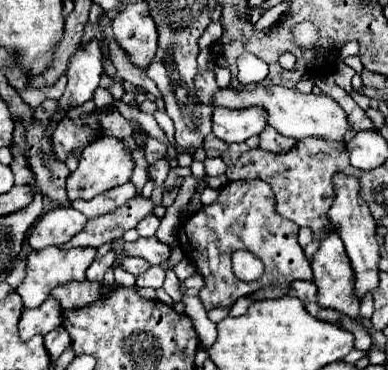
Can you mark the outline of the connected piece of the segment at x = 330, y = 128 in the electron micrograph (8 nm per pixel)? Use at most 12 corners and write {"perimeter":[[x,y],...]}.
{"perimeter":[[220,88],[218,108],[260,106],[296,140],[344,140],[346,112],[330,96],[298,88]]}

